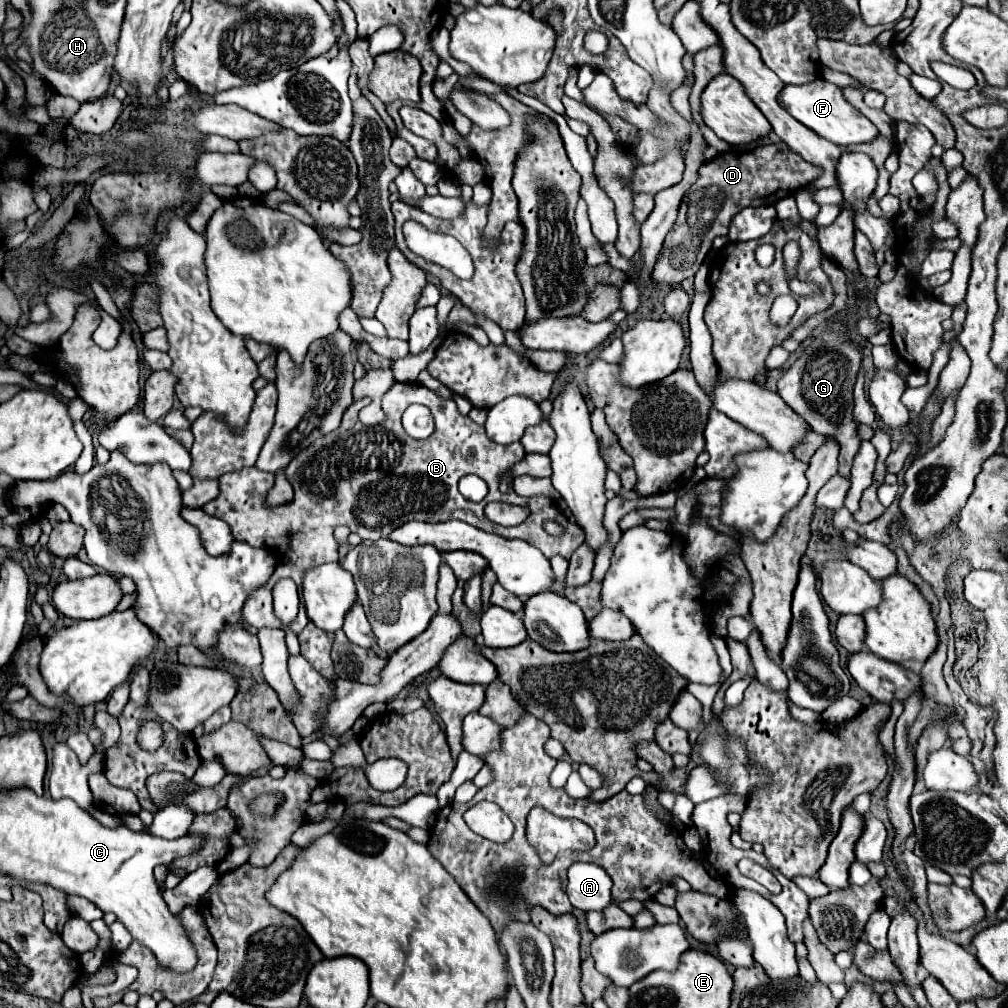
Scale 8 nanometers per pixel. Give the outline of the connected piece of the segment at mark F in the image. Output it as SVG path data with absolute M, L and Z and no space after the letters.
M817 77L811 83L805 85L787 85L781 95L779 95L779 103L803 125L807 125L809 129L813 129L817 135L825 137L827 141L847 147L847 145L857 145L857 143L871 143L875 141L875 137L879 137L879 129L859 111L855 109L843 95L843 91L825 81L823 77Z

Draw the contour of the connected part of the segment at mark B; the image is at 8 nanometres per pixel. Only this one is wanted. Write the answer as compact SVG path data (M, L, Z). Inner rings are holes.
M395 383L383 395L381 407L387 417L383 425L377 425L377 427L361 425L357 413L361 411L361 405L369 405L369 403L371 399L367 397L353 401L353 405L345 411L343 421L337 431L327 433L325 437L321 437L319 441L303 449L285 467L285 477L295 489L295 499L291 503L275 507L275 509L265 507L265 498L274 485L275 474L260 471L253 466L251 469L223 475L219 479L217 499L201 507L211 517L223 519L231 527L237 541L243 541L251 547L263 545L263 547L283 553L269 581L245 601L243 617L249 625L257 629L279 627L279 629L291 629L297 635L301 633L301 629L309 623L303 601L300 603L295 621L285 625L273 613L271 589L283 577L291 577L297 585L302 585L305 569L335 561L333 529L337 525L347 525L351 533L361 535L361 539L375 541L379 537L389 537L391 531L403 523L449 521L455 517L455 513L451 511L463 509L463 511L471 511L481 521L483 531L497 533L503 537L525 539L527 543L543 551L547 559L551 559L553 555L561 555L569 559L575 547L583 543L585 539L583 531L577 525L569 523L569 519L557 509L557 505L549 497L525 498L517 495L513 489L509 493L499 491L501 477L509 471L509 467L519 463L525 455L521 443L499 445L491 441L481 425L477 425L467 415L461 415L457 411L455 401L441 399L435 391L427 387L417 387L415 383ZM411 403L421 403L429 407L435 419L435 431L427 439L419 441L419 439L407 437L401 425L401 415ZM471 473L487 481L489 493L481 503L473 503L457 491L457 481ZM491 501L527 506L531 509L531 517L527 517L525 523L515 525L515 527L495 525L483 513L485 505ZM545 521L561 523L565 533L557 537L549 535L543 529Z

